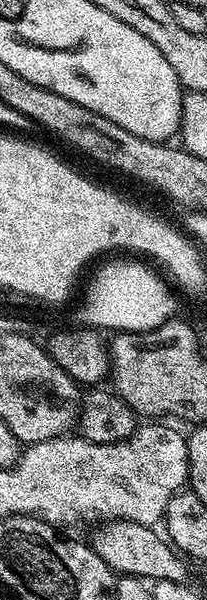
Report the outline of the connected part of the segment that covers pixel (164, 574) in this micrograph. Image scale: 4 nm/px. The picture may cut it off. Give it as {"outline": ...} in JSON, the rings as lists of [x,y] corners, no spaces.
{"outline":[[[117,520],[107,521],[99,526],[102,527],[95,532],[92,545],[95,552],[110,565],[111,570],[122,576],[154,582],[172,580],[185,583],[187,581],[186,577],[190,574],[189,568],[186,567],[187,561],[159,531],[159,535],[157,534],[154,526]]]}

